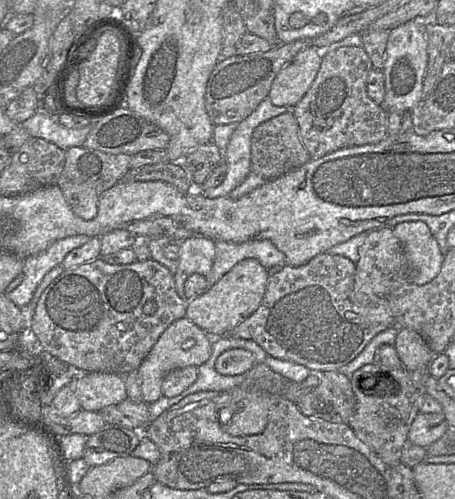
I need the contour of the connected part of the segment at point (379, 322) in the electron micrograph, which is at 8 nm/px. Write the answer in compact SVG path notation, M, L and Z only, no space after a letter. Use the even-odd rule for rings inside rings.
M320 254L306 264L300 266L285 265L280 271L270 274L264 297L256 311L224 336L252 340L261 346L268 355L274 358L288 360L304 365L310 371L338 371L342 366L356 358L362 352L368 342L378 333L395 326L395 320L386 297L367 295L354 291L355 274L355 263L342 255L337 254Z

